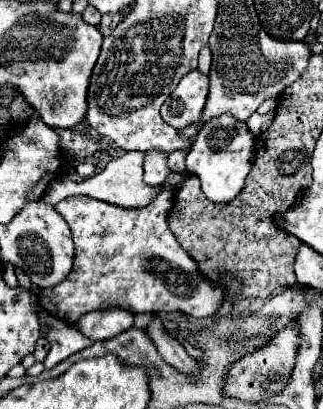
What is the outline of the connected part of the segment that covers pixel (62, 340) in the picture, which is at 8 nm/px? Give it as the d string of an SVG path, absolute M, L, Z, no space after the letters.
M39 304L37 312L39 323L46 324L50 328L48 333L44 335L50 343L50 350L44 359L46 369L52 369L54 365L64 361L72 353L82 351L90 345L88 337L84 337L75 327L50 315Z

